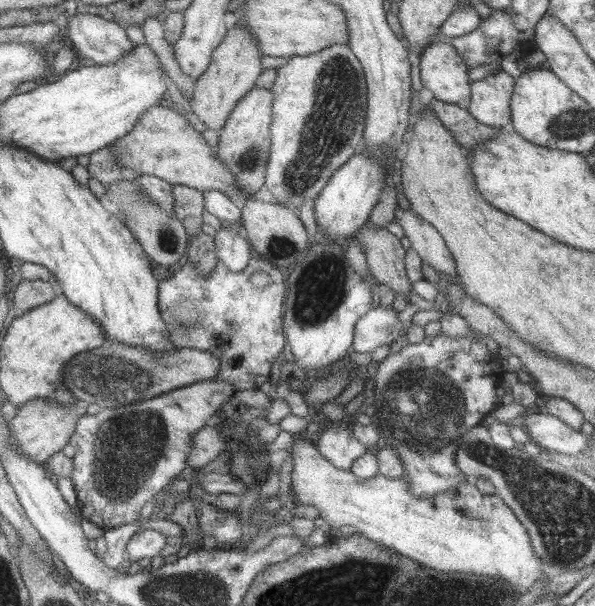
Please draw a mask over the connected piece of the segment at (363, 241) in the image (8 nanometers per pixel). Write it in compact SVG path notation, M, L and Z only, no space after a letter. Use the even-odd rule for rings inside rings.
M368 222L352 236L360 244L366 268L377 283L387 285L396 296L405 296L408 303L406 294L412 282L405 274L405 250L399 239L385 228L370 227Z

